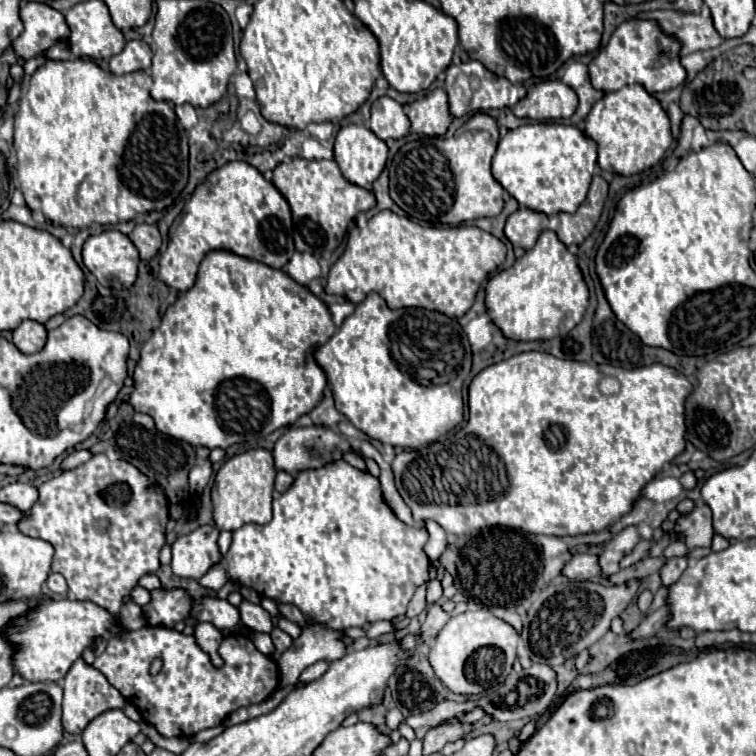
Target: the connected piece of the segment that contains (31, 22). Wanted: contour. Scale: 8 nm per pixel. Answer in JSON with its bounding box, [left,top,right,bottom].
[12,3,70,59]

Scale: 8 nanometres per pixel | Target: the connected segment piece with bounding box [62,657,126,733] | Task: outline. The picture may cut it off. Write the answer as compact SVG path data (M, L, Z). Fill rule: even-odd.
M82 657L70 667L70 671L64 677L64 701L62 701L62 725L66 731L70 733L82 733L84 727L98 717L100 713L108 711L108 709L124 709L126 699L122 697L122 693L118 689L114 689L108 679L94 669L92 665L88 665Z

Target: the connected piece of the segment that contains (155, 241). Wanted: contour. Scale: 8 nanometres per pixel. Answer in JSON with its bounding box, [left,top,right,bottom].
[130,223,160,259]

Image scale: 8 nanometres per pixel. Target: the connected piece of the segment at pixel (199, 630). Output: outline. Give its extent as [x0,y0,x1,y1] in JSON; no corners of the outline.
[194,623,223,667]

